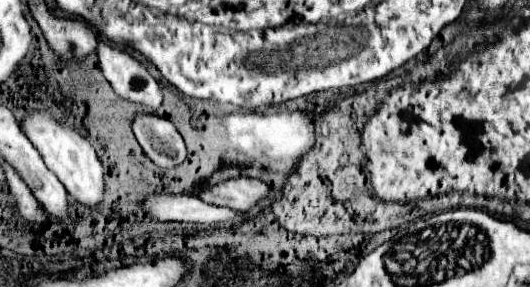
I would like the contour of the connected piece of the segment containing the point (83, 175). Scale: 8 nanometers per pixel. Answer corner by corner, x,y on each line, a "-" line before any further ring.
34,111
32,115
28,115
24,119
22,129
24,129
26,137
32,141
32,145
40,151
48,169
62,181
62,185
66,187
66,191
70,193
72,199
76,199
84,207
96,207
104,201
104,193
106,193
104,167
102,167
96,151
92,149
92,145
80,133
58,123
48,113
40,113
40,111

